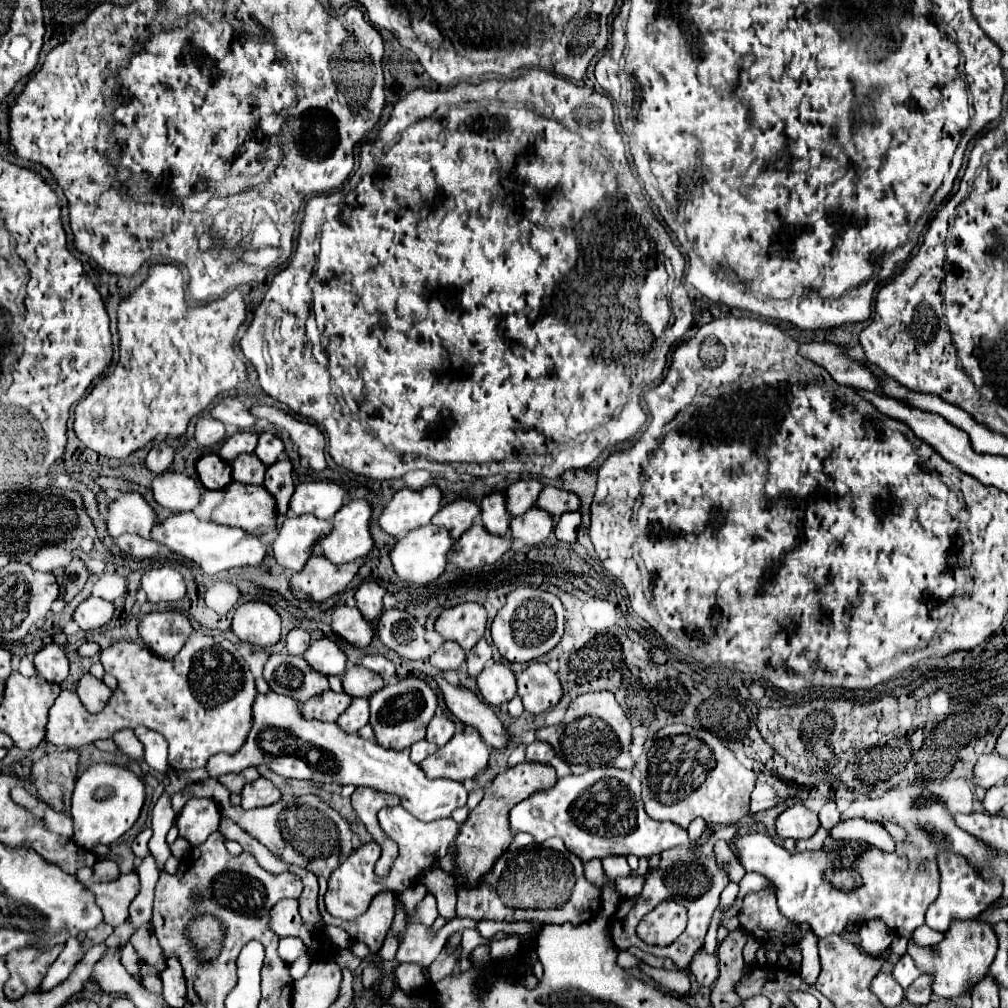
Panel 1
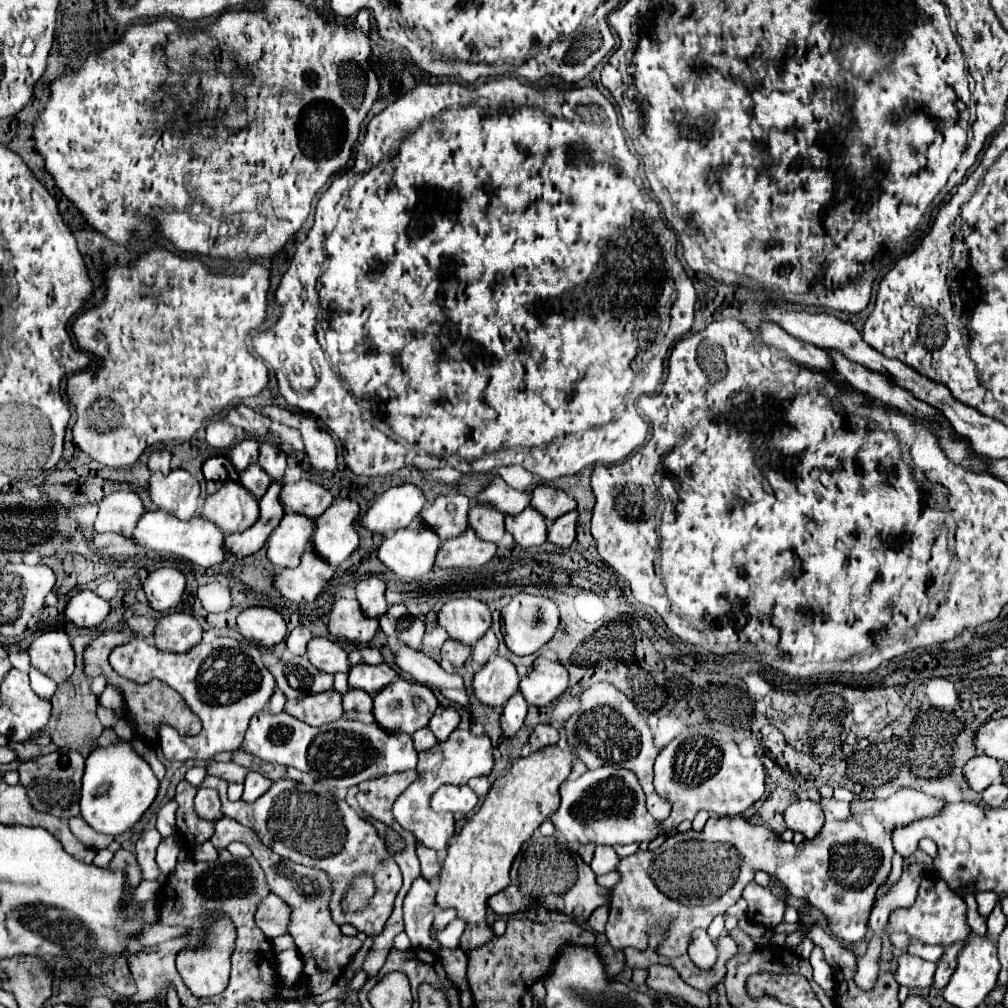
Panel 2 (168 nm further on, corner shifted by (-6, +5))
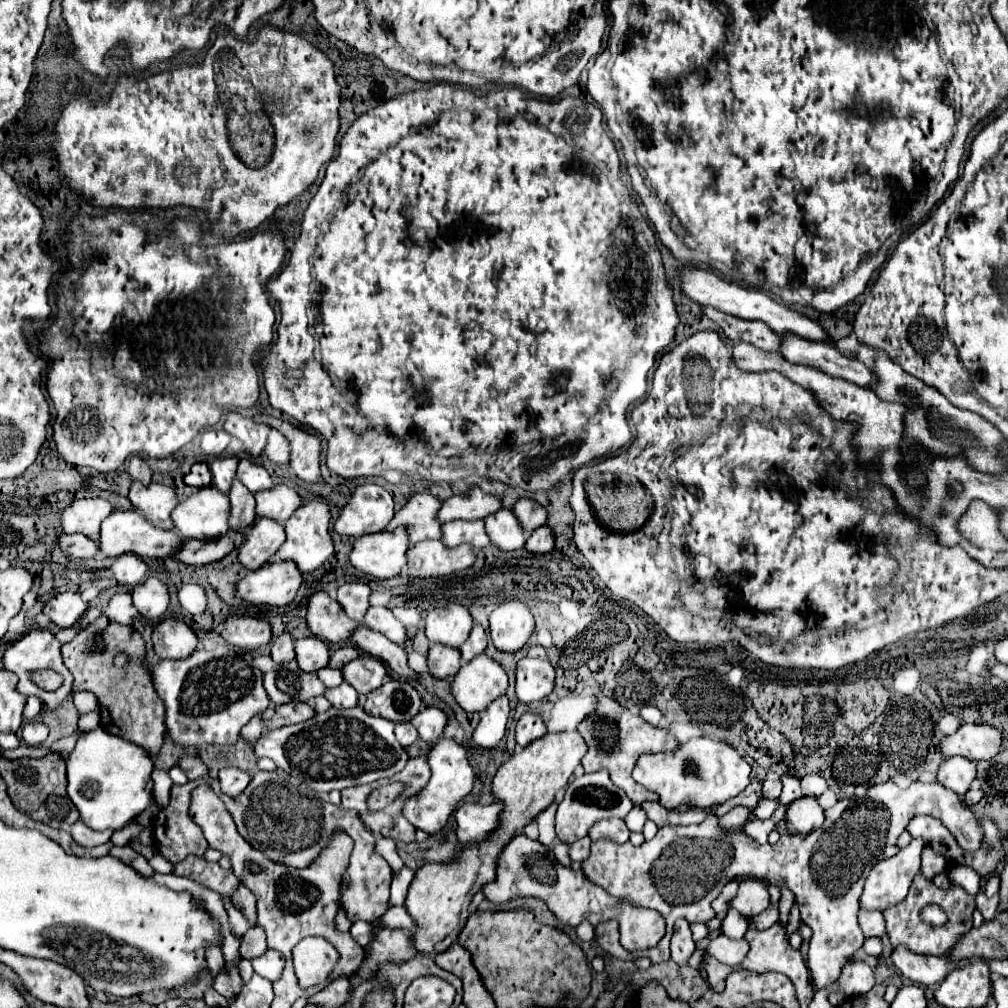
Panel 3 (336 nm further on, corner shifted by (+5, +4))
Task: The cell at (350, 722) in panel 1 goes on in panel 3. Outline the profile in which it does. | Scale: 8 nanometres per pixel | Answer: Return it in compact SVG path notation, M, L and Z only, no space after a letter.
M342 682L336 688L326 690L324 696L330 700L334 708L356 708L358 706L358 692L346 682Z

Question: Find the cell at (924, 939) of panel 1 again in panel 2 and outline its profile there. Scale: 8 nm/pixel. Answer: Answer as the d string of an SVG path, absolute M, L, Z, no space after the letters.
M967 895L965 897L965 903L967 903L967 921L969 921L969 927L973 929L975 935L985 935L987 932L986 919L979 915L975 897L973 895Z

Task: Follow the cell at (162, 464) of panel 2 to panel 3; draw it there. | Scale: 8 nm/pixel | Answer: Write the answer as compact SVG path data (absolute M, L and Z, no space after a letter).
M140 456L130 458L126 470L128 470L128 474L130 474L134 480L138 480L138 482L152 482L152 470L150 470L148 462L146 462L144 458L140 458Z

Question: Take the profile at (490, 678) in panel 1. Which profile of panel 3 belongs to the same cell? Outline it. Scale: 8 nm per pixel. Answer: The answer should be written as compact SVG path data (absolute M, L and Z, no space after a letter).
M480 654L462 666L452 682L452 694L466 712L482 712L490 702L506 694L506 688L506 672L486 654Z

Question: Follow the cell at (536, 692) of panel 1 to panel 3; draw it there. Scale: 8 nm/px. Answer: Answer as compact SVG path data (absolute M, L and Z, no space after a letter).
M522 658L516 664L516 696L520 702L530 704L544 700L554 688L554 666L542 658Z

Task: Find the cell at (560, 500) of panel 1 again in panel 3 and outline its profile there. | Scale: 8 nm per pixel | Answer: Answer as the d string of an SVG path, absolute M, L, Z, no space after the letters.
M518 498L514 508L516 508L514 514L516 514L516 518L520 520L520 524L524 526L526 532L540 528L548 520L548 510L532 498Z

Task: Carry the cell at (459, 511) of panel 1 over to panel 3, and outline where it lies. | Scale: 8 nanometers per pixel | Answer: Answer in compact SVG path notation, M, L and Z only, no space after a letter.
M428 492L414 494L408 500L408 504L396 512L386 530L396 530L398 526L404 526L410 532L412 544L428 538L440 540L442 538L442 524L438 520L440 506L442 502Z

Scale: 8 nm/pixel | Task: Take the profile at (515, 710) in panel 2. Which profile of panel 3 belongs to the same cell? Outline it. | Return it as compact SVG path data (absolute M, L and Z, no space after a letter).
M500 696L496 698L480 718L480 724L474 730L474 744L482 748L494 748L506 734L506 722L510 716L508 698Z

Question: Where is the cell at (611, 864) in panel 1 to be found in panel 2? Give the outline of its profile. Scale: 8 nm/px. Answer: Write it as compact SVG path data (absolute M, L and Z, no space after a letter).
M597 845L595 847L595 855L593 855L593 861L591 861L591 869L597 873L597 875L605 875L609 871L615 871L619 863L619 857L617 853L607 847L607 845Z

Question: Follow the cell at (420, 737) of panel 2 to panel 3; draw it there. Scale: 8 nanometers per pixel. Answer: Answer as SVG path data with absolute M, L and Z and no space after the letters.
M400 722L396 724L396 740L406 748L412 746L418 740L418 732L410 722Z

